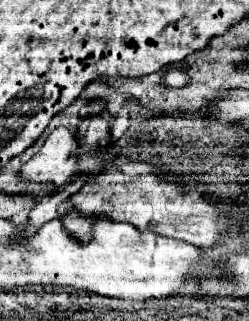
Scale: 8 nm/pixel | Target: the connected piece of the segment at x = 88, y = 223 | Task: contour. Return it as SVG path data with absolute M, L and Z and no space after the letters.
M67 213L61 217L65 229L69 229L73 235L79 235L83 241L89 241L89 229L93 227L95 217L83 217L79 213Z

